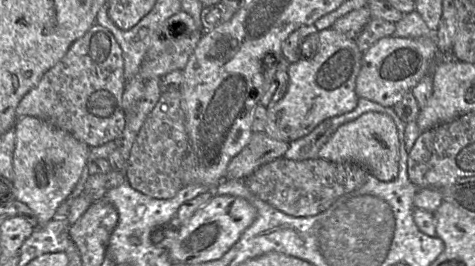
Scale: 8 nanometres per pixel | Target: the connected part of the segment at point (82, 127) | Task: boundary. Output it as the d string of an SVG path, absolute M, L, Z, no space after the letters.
M94 23L69 47L64 57L28 91L16 108L16 117L34 116L64 130L90 148L117 139L126 126L122 107L125 88L122 50L114 36Z

